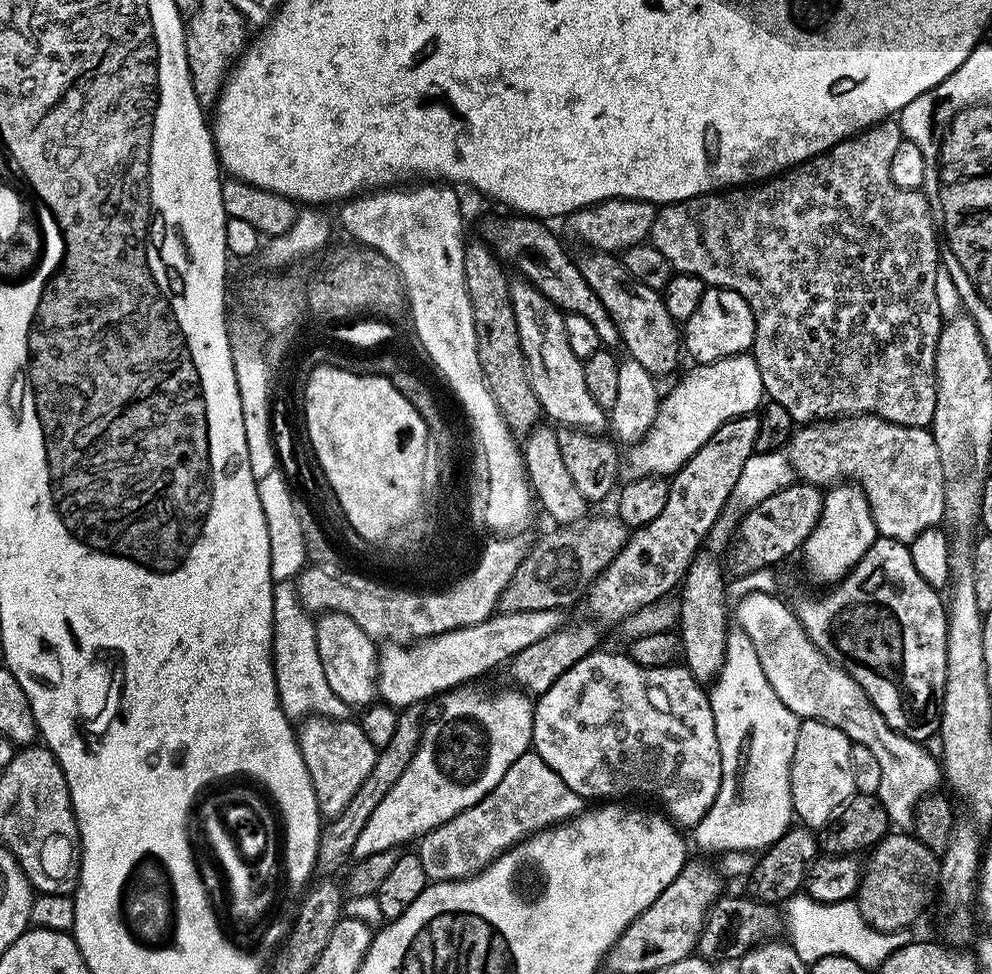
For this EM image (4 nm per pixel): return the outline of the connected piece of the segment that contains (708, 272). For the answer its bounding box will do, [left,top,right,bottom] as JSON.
[650,119,942,425]

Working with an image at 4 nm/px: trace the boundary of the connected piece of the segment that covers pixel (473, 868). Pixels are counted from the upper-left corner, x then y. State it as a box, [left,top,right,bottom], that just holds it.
[418,750,585,882]

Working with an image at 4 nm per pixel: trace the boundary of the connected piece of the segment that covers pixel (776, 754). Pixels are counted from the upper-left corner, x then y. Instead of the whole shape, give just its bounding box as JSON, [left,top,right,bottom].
[694,654,801,854]

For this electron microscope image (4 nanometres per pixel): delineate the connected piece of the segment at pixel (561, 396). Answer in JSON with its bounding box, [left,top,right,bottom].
[510,278,610,433]

